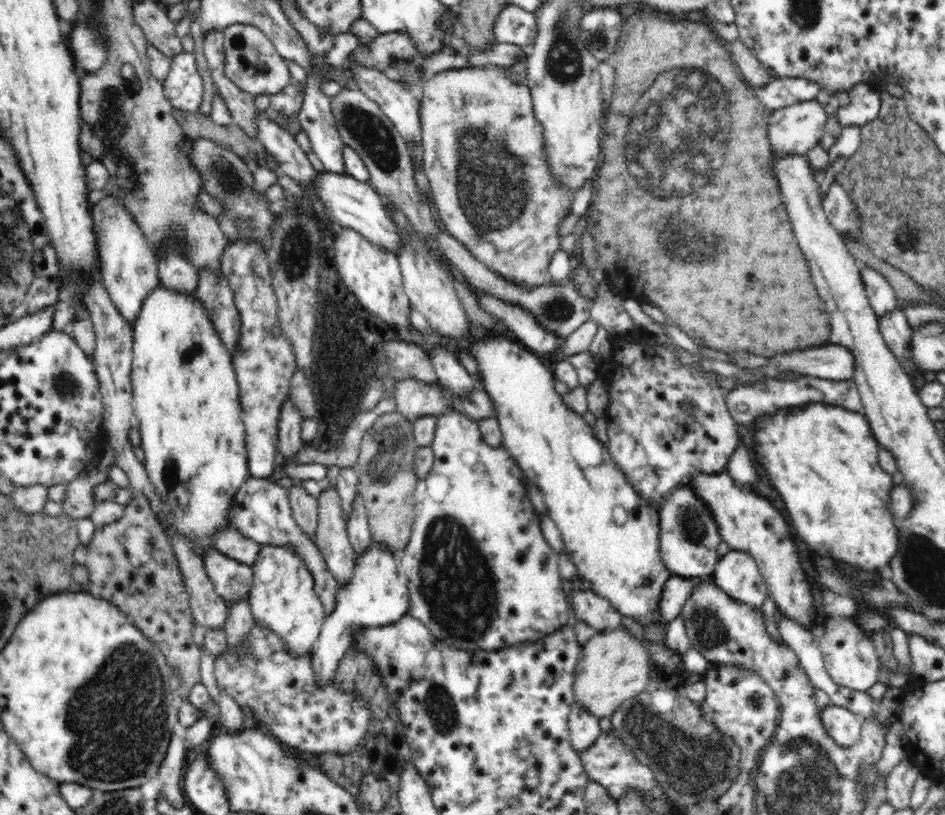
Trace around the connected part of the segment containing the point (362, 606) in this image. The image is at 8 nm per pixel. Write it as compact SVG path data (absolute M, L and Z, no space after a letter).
M372 540L372 546L364 554L355 556L352 569L354 574L350 582L338 584L336 606L332 612L325 614L318 640L314 642L311 658L313 675L319 686L328 686L335 680L338 662L346 650L352 647L353 632L356 629L394 624L409 612L408 577L398 568L393 553L385 546Z

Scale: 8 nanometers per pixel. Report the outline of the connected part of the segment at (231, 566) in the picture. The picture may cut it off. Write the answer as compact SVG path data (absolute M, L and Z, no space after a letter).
M216 548L206 551L202 560L214 590L227 604L238 598L249 598L252 586L251 566L227 557Z

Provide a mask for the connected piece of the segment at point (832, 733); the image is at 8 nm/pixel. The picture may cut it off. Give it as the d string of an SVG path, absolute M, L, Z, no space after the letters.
M832 704L830 707L822 708L821 718L827 734L837 746L850 748L861 740L863 720L846 707Z

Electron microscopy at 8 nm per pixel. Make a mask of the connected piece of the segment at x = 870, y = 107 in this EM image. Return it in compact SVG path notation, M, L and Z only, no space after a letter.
M860 83L848 91L850 104L837 110L838 124L842 128L857 124L862 126L878 118L880 112L880 93L868 83Z

